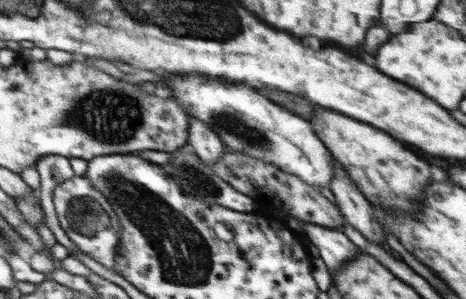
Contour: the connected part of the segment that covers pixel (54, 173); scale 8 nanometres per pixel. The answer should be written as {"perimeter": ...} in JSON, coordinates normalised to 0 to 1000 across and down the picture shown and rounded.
{"perimeter":[[[120,515],[92,525],[79,548],[88,589],[88,642],[92,709],[97,712],[97,749],[120,793],[120,806],[146,836],[167,836],[142,773],[133,763],[124,729],[120,682],[116,679],[118,632],[142,602],[152,602],[165,575],[152,555],[152,528]]]}

